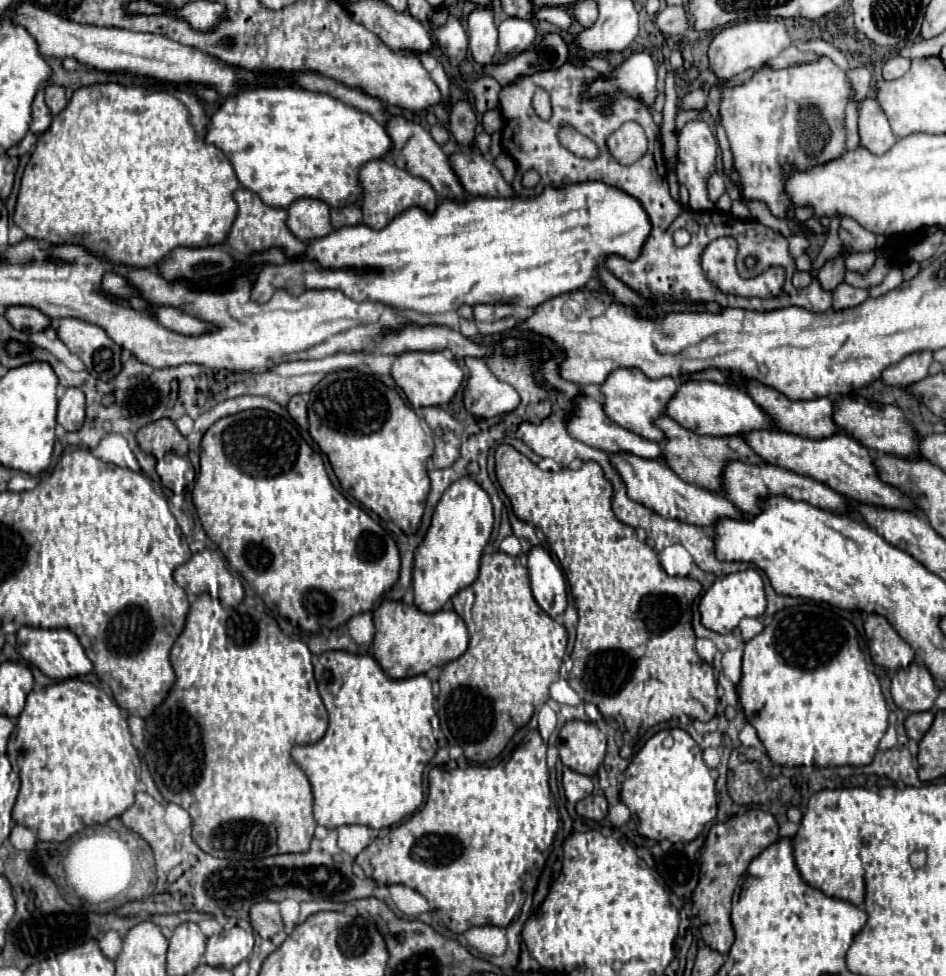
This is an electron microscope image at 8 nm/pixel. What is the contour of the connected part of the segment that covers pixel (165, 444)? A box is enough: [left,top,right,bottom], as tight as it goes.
[137,419,187,459]

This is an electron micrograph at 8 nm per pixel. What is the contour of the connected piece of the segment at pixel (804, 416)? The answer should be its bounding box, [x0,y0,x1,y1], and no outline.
[745,381,839,439]

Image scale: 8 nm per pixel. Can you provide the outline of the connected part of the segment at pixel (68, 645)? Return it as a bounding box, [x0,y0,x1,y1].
[17,627,93,679]

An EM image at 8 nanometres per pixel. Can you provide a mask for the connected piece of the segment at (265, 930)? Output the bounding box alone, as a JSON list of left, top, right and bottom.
[249,901,283,939]

